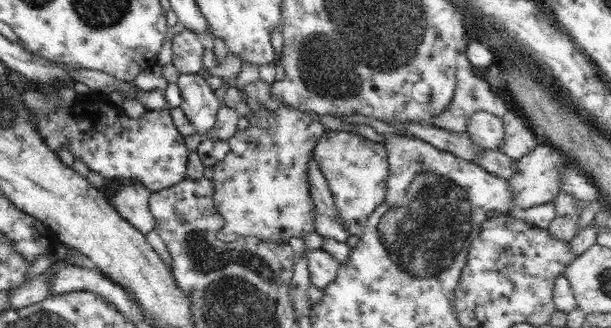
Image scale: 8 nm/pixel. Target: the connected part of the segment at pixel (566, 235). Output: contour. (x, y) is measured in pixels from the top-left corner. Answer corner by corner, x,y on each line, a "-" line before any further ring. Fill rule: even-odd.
562,191
554,201
557,213
548,229
550,233
560,236
560,239
571,242
580,230
582,208
580,208
579,200

